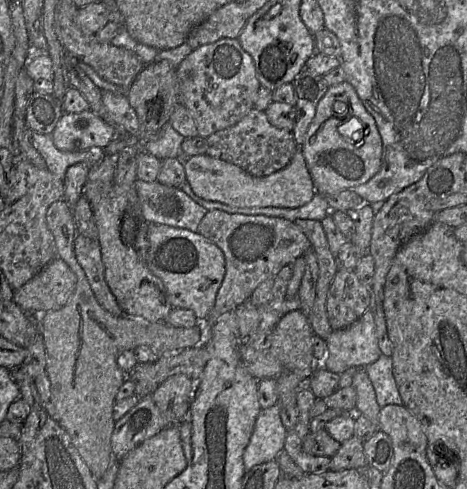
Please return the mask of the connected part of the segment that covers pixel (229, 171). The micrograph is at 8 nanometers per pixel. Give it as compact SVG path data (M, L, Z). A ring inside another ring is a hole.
M298 148L287 166L267 176L254 176L231 162L199 154L184 157L186 180L199 197L225 203L233 207L296 208L308 203L316 189L304 155Z

